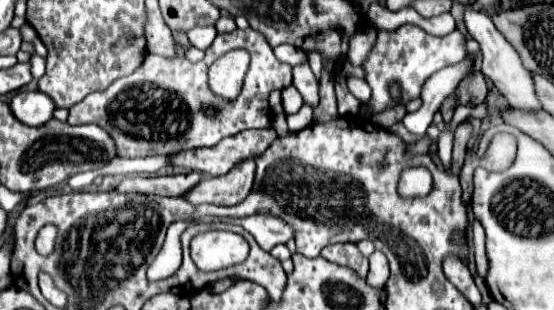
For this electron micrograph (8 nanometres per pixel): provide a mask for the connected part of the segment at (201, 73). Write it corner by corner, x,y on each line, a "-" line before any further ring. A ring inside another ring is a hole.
236,28
234,32
218,34
200,62
190,62
182,54
176,54
174,58
148,54
146,60
130,76
122,76
114,80
106,90
92,92
82,102
74,104
70,108
68,122
102,126
114,138
118,154
124,158
178,154
184,150
216,146
222,138
234,136
248,128
270,128
272,116
268,96
272,90
282,90
290,84
292,68
276,60
266,38
258,30
-
234,48
248,48
252,52
252,64
238,100
226,102
210,92
208,66
212,66
216,58
-
212,107
217,108
218,113
208,116
206,108

